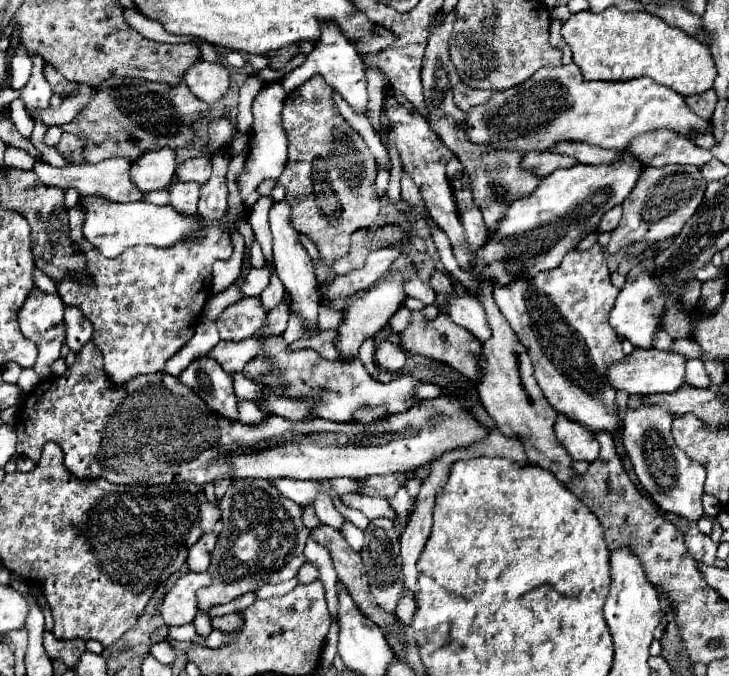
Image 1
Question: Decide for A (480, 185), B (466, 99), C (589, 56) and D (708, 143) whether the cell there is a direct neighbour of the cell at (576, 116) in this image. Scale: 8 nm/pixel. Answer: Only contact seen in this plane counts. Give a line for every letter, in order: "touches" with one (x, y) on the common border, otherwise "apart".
A: touches (488, 144)
B: touches (482, 103)
C: touches (627, 80)
D: touches (700, 132)

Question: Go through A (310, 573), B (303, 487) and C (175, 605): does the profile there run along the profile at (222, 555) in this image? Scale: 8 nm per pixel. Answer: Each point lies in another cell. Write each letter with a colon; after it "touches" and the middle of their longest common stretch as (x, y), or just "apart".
A: touches (301, 568)
B: touches (284, 495)
C: touches (202, 587)

